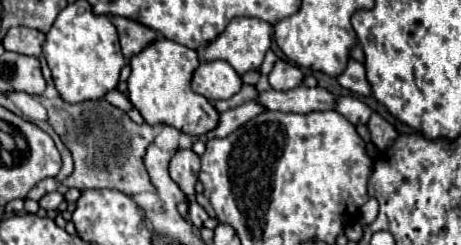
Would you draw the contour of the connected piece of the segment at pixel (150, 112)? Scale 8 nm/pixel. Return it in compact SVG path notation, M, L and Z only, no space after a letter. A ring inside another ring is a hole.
M156 39L148 47L144 47L138 55L130 57L132 73L128 77L128 99L140 111L140 115L144 117L144 121L148 125L166 123L188 135L206 135L210 129L214 129L214 125L218 123L218 111L208 103L206 97L196 95L190 89L190 77L198 65L200 65L200 61L198 61L198 53L194 49L178 45L170 39Z

